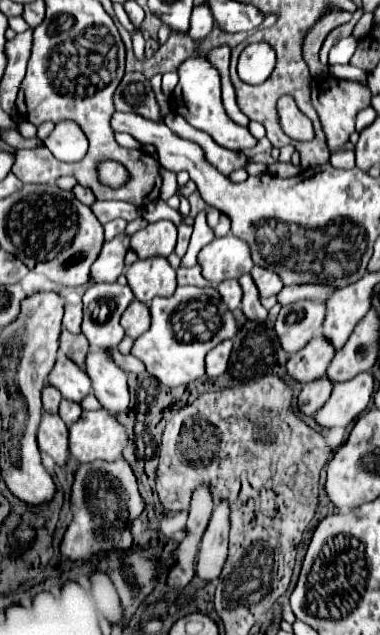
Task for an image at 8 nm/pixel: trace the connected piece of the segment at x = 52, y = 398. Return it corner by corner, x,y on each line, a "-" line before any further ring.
44,384
42,388
42,402
44,402
44,410
46,412
58,412
58,404
60,404
62,396
58,388
52,388
52,384

